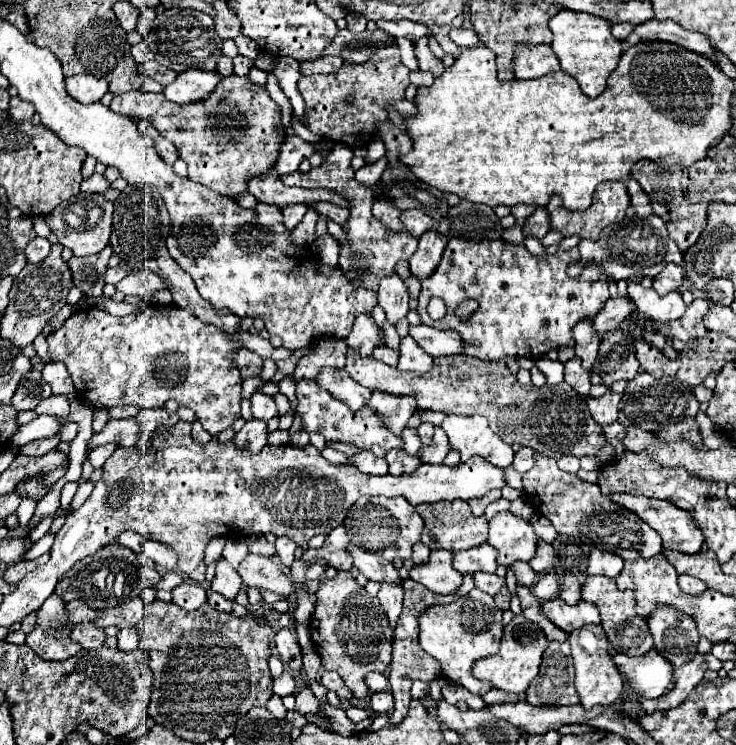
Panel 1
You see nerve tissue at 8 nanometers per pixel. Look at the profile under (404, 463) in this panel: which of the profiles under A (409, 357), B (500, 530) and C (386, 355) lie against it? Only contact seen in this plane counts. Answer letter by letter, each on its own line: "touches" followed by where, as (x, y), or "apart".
A: apart
B: apart
C: apart

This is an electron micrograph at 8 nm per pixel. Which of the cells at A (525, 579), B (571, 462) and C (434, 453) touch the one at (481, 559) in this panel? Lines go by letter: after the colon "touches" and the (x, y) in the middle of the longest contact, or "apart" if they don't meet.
A: apart
B: apart
C: apart

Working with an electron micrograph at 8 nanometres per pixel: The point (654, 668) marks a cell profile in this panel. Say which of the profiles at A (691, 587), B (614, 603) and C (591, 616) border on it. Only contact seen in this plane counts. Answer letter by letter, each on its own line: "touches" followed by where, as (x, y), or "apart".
A: apart
B: touches (632, 656)
C: apart

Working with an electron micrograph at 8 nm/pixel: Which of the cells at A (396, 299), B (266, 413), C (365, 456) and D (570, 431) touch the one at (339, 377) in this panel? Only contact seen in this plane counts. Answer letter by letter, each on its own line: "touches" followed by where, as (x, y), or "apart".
A: apart
B: apart
C: apart
D: touches (356, 380)

